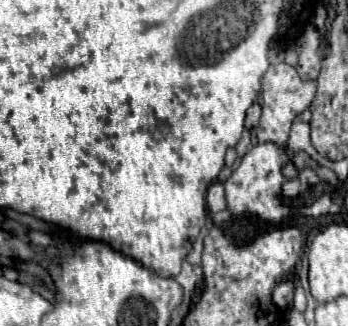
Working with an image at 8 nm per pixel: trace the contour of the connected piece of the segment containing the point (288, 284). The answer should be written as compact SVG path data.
M281 281L275 289L273 289L273 301L277 307L287 309L291 305L293 299L293 281Z

